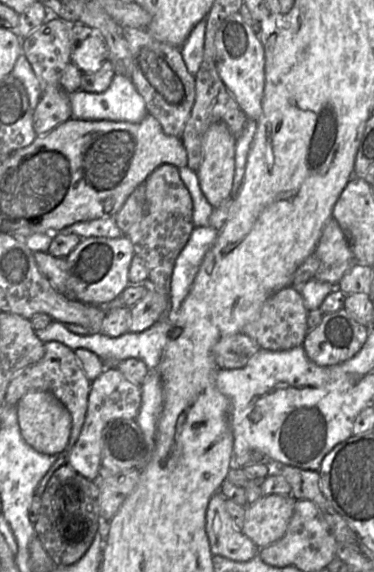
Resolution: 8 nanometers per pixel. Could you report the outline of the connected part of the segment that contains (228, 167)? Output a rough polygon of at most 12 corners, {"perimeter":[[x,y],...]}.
{"perimeter":[[223,122],[202,139],[198,179],[215,208],[229,197],[237,138]]}

